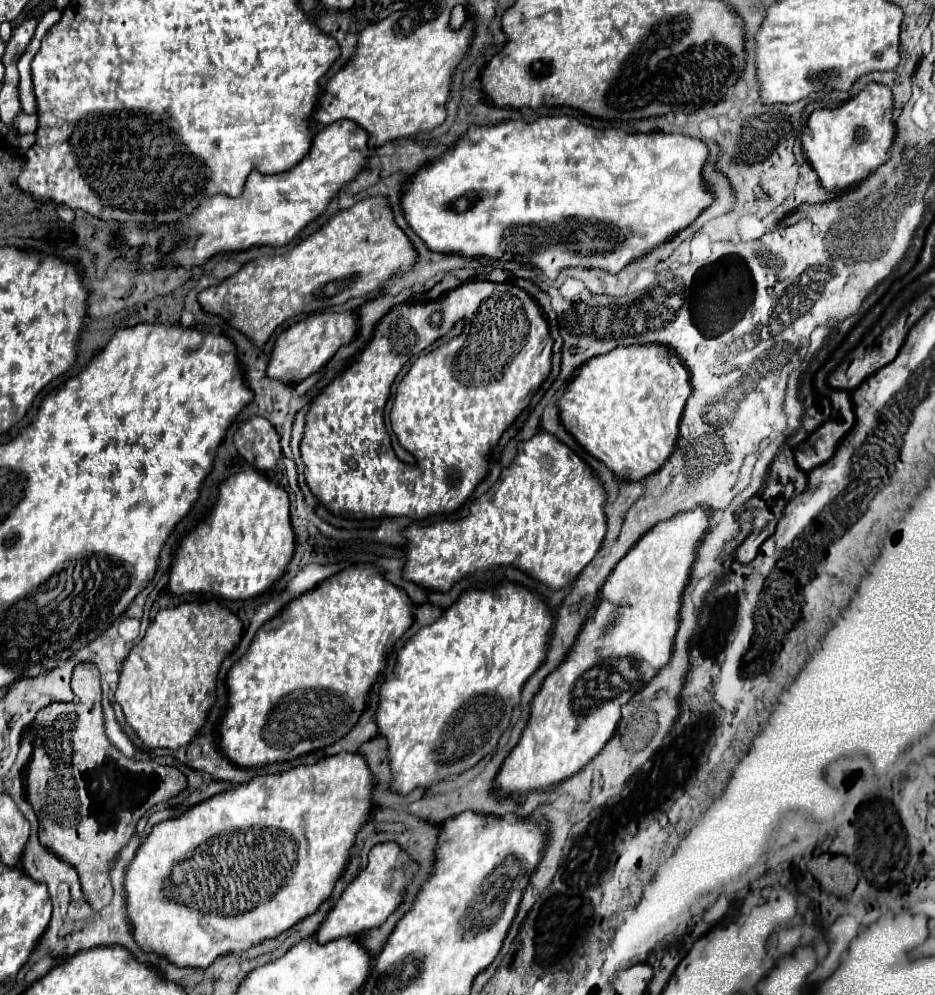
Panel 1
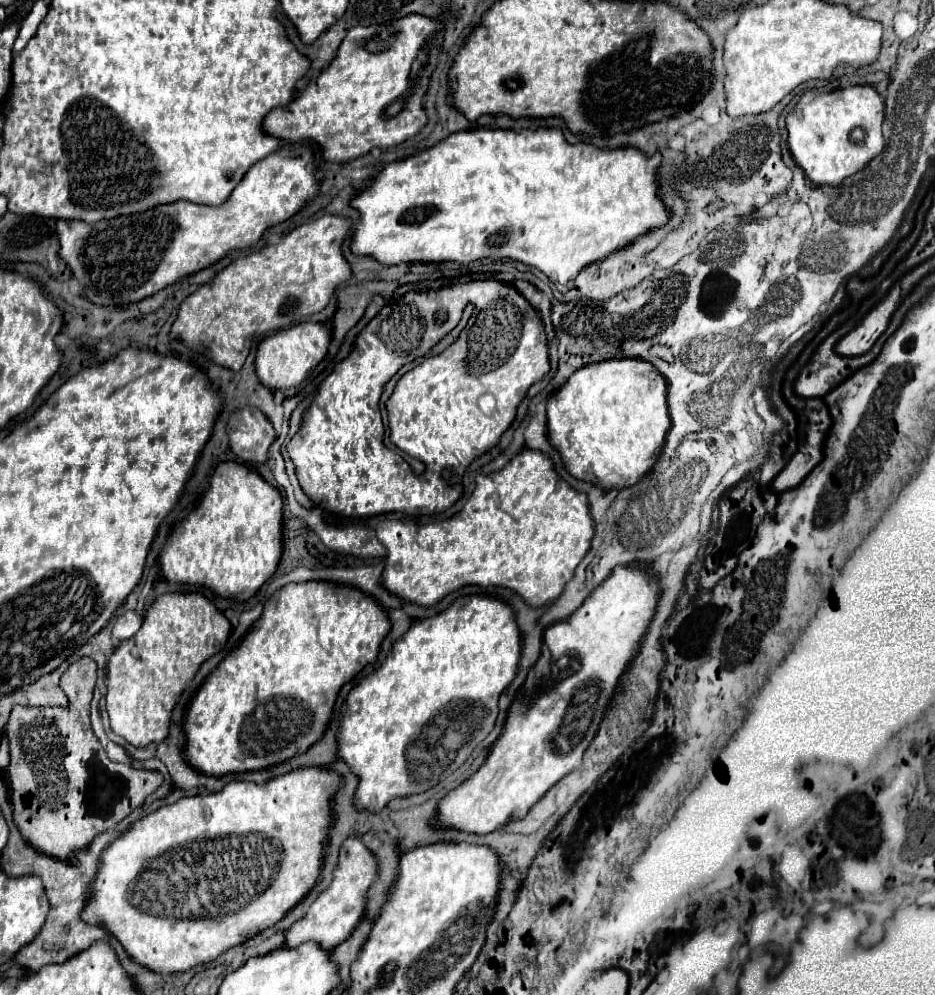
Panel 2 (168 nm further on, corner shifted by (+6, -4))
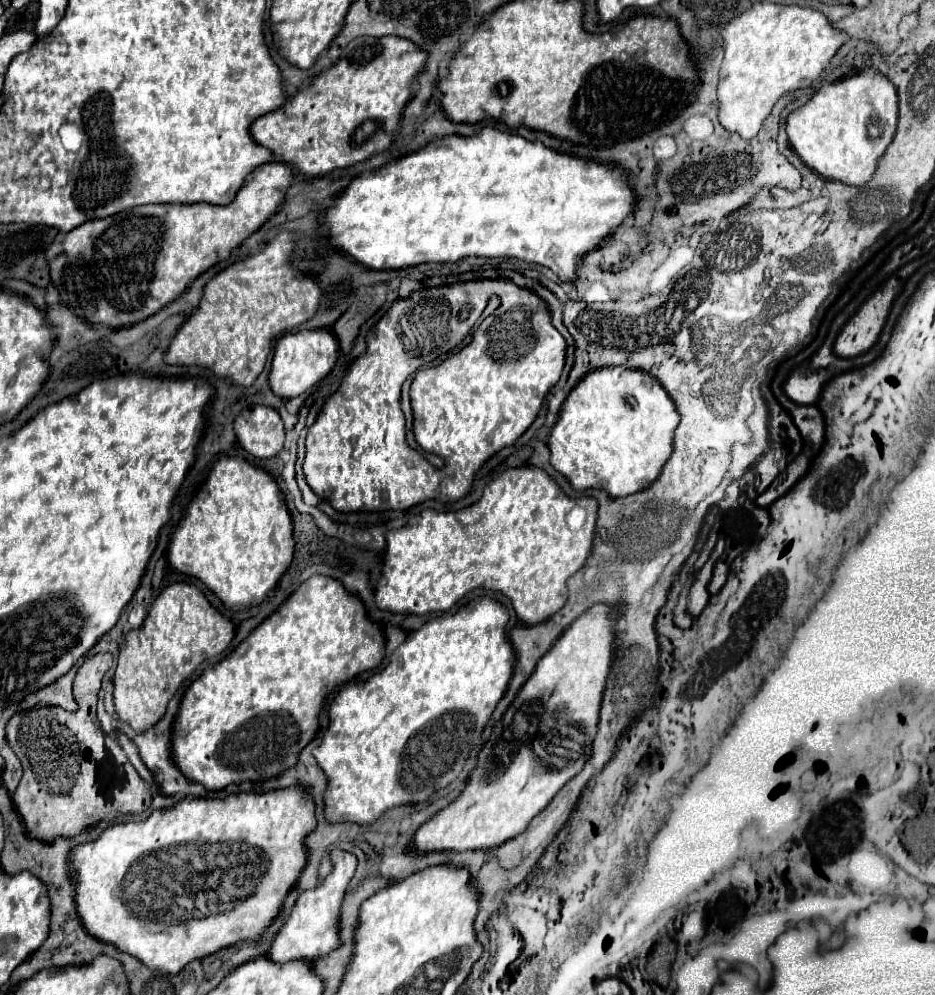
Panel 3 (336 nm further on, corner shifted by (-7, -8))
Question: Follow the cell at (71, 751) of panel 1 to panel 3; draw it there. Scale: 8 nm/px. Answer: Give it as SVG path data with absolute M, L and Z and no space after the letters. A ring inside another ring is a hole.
M111 653L89 657L79 667L75 675L75 701L79 709L75 713L49 705L35 705L31 709L15 713L7 723L7 741L23 765L23 779L13 793L13 803L25 823L27 833L39 841L53 843L59 837L73 839L103 819L115 821L117 817L127 813L143 813L145 809L149 809L153 795L157 793L155 785L139 777L139 773L127 761L123 749L111 735L105 735L97 719L97 693L101 689L101 679L109 667Z

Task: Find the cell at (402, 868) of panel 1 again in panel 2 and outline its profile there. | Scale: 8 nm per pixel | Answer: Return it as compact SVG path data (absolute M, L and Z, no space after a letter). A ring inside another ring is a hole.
M346 839L338 853L338 865L334 869L330 885L318 895L318 899L310 905L306 915L288 927L288 931L284 933L284 947L294 949L306 941L314 941L322 949L332 951L336 945L348 939L348 935L364 915L364 903L366 903L364 895L370 883L376 879L376 875L378 865L372 853L358 839Z

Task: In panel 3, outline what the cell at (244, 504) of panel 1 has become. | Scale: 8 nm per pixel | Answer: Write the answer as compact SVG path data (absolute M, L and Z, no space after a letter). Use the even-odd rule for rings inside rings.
M243 457L219 459L201 493L191 503L185 519L177 527L169 545L169 561L183 575L203 581L227 607L261 605L271 589L279 583L293 559L293 523L281 489L275 479L259 467L249 465Z

